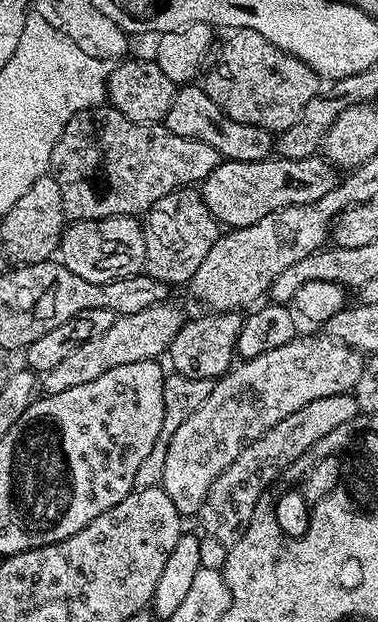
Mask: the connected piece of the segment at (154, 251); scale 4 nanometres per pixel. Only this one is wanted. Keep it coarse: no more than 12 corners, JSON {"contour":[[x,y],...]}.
{"contour":[[195,188],[146,211],[146,273],[190,283],[221,237]]}

